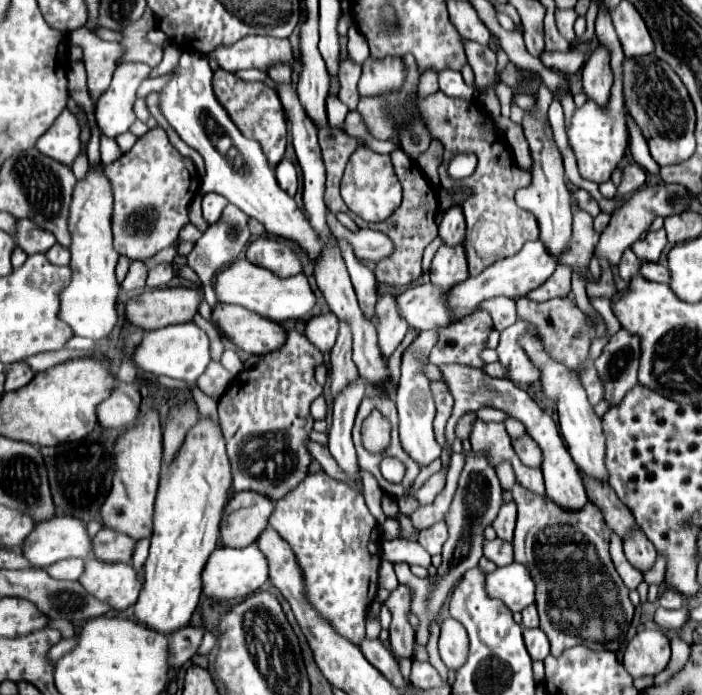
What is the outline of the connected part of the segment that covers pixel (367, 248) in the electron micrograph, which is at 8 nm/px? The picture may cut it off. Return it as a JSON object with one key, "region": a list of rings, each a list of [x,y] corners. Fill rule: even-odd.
{"region":[[[328,211],[328,225],[332,227],[332,233],[336,235],[336,239],[348,241],[348,245],[352,247],[352,251],[354,251],[354,255],[358,259],[378,261],[378,259],[382,259],[382,257],[386,257],[390,253],[392,243],[380,231],[374,231],[374,229],[350,231],[330,211]]]}

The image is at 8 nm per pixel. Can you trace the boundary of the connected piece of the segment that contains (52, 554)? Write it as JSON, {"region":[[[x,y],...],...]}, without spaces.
{"region":[[[56,515],[48,521],[40,521],[36,525],[36,529],[28,535],[28,539],[22,543],[22,551],[24,551],[24,557],[34,567],[42,567],[42,569],[56,563],[56,561],[62,561],[62,559],[70,559],[70,557],[88,559],[94,555],[92,537],[88,535],[86,523],[82,519],[76,519],[70,515]]]}

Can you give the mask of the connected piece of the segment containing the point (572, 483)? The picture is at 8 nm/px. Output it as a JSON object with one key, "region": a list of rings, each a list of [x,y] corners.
{"region":[[[450,365],[450,367],[440,367],[440,369],[442,369],[442,375],[444,375],[444,381],[448,383],[448,387],[450,387],[452,395],[454,395],[454,411],[452,411],[452,417],[448,419],[448,427],[446,427],[448,449],[450,449],[452,441],[454,441],[454,427],[456,427],[458,419],[464,413],[478,411],[480,407],[496,407],[496,409],[508,413],[512,419],[518,419],[526,427],[526,433],[540,445],[546,495],[550,499],[558,501],[558,505],[566,507],[566,509],[578,509],[588,501],[582,479],[580,479],[580,473],[578,473],[578,467],[572,461],[554,419],[546,411],[542,411],[538,407],[538,403],[532,401],[530,395],[524,389],[510,383],[508,379],[494,379],[494,377],[486,375],[484,371],[480,371],[480,369],[466,367],[466,365]]]}

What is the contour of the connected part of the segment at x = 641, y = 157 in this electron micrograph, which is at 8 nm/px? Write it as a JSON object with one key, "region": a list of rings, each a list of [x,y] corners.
{"region":[[[624,107],[624,115],[626,115],[626,125],[628,125],[628,137],[630,137],[630,143],[628,143],[628,149],[634,157],[634,161],[644,167],[648,173],[652,175],[658,175],[660,173],[660,165],[652,159],[650,155],[650,149],[648,149],[648,143],[646,143],[646,137],[642,137],[642,131],[638,125],[634,125],[634,119],[630,117],[628,109]]]}

